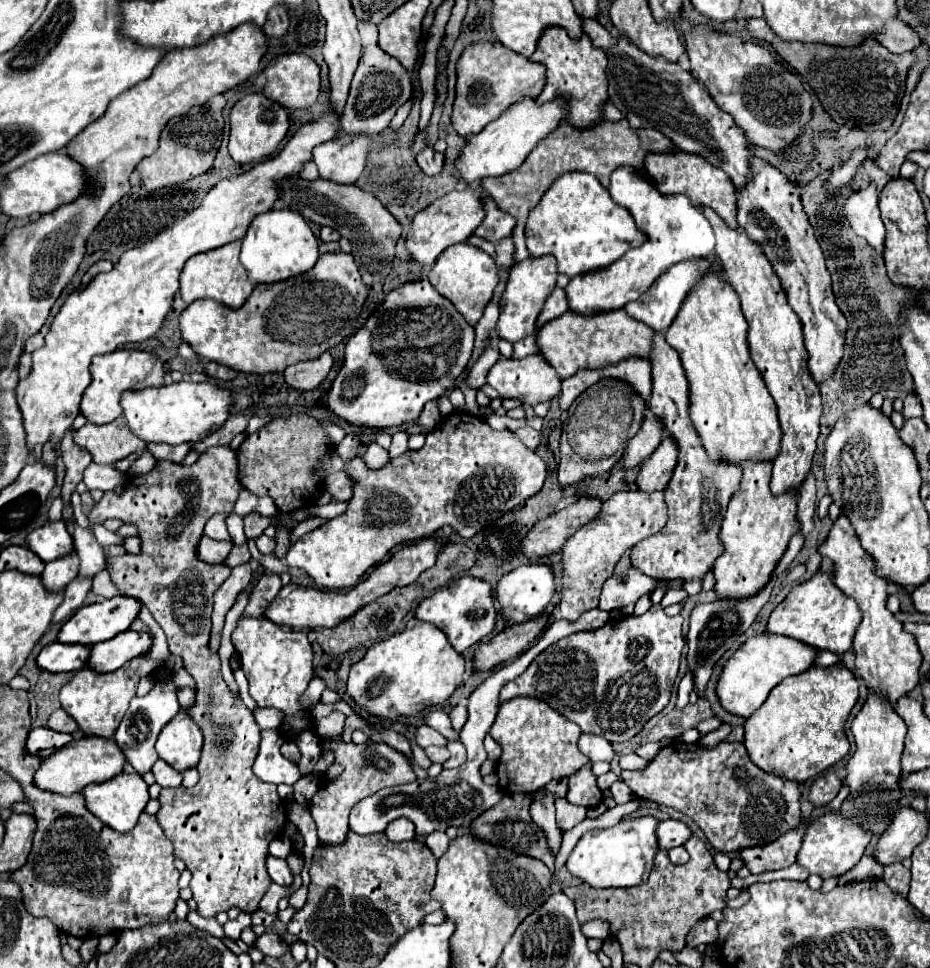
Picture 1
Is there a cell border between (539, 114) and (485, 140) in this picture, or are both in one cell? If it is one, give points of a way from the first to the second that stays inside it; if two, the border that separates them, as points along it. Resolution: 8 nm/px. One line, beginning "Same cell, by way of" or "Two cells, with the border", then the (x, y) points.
Same cell, by way of (491, 144)

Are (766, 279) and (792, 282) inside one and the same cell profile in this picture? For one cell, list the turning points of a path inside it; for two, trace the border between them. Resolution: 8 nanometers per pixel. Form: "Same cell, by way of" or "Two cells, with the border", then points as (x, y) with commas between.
Two cells, with the border (743, 230), (754, 243), (759, 244), (766, 259), (770, 261), (776, 275), (780, 278), (788, 298), (788, 303), (802, 322), (803, 336)

